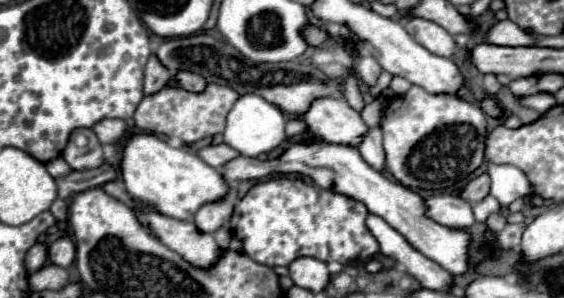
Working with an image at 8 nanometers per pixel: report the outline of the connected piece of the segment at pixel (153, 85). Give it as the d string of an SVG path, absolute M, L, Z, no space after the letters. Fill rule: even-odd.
M151 55L145 67L145 95L157 93L161 87L167 85L169 79L171 79L169 69L165 69L161 61L157 61L157 55Z

